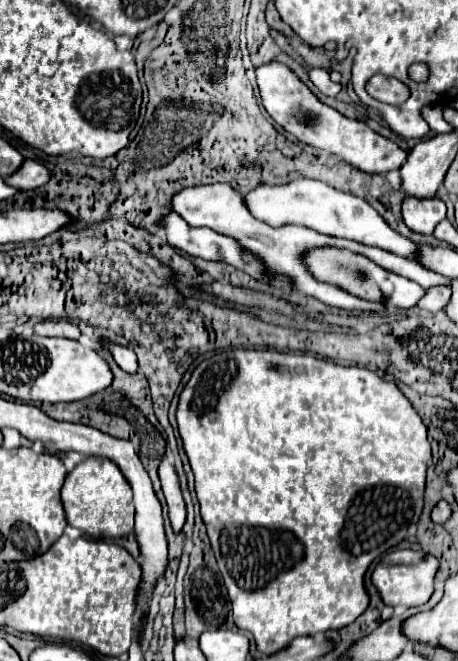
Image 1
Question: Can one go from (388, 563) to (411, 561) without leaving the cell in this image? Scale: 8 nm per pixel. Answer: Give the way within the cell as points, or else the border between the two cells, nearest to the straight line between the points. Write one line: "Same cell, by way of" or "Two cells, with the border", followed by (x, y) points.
Same cell, by way of (389, 562)

